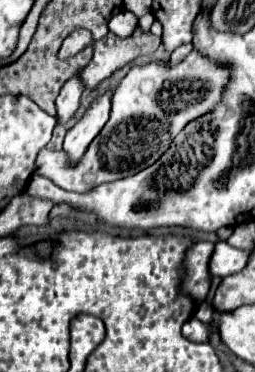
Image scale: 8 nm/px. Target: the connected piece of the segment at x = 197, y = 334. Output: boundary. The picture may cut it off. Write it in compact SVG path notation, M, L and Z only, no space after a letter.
M189 318L183 324L183 336L187 340L193 340L193 342L207 342L209 340L209 328L203 322L199 322L197 318Z

